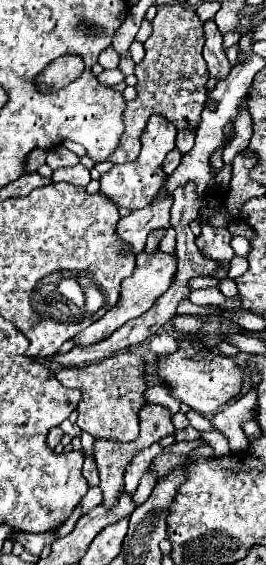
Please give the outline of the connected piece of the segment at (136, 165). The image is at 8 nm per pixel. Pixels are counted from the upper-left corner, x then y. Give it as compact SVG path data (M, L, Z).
M153 113L141 133L141 153L135 161L125 165L115 165L109 173L101 177L101 193L107 195L111 201L115 201L119 207L131 207L131 209L143 209L145 205L151 205L157 197L163 195L163 185L167 175L163 173L163 159L165 155L175 147L175 135L177 129L171 121L167 121L163 115Z

